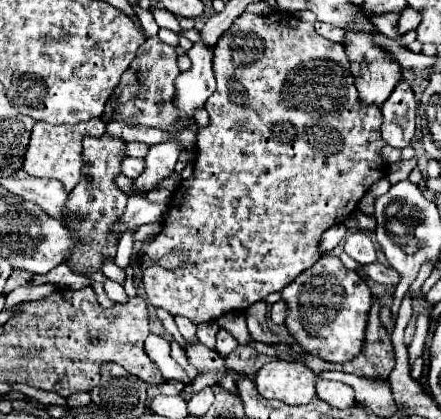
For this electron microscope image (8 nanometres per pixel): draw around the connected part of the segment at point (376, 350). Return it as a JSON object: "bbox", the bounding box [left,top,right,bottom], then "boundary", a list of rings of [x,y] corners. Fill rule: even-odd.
{"bbox":[336,298,396,378],"boundary":[[[374,298],[370,308],[370,318],[368,318],[368,328],[366,328],[366,342],[362,350],[366,358],[354,358],[350,362],[338,364],[336,370],[352,372],[356,376],[368,376],[368,378],[388,378],[388,374],[394,370],[396,358],[394,358],[390,334],[386,332],[378,316],[382,306],[384,304],[378,298]]]}

